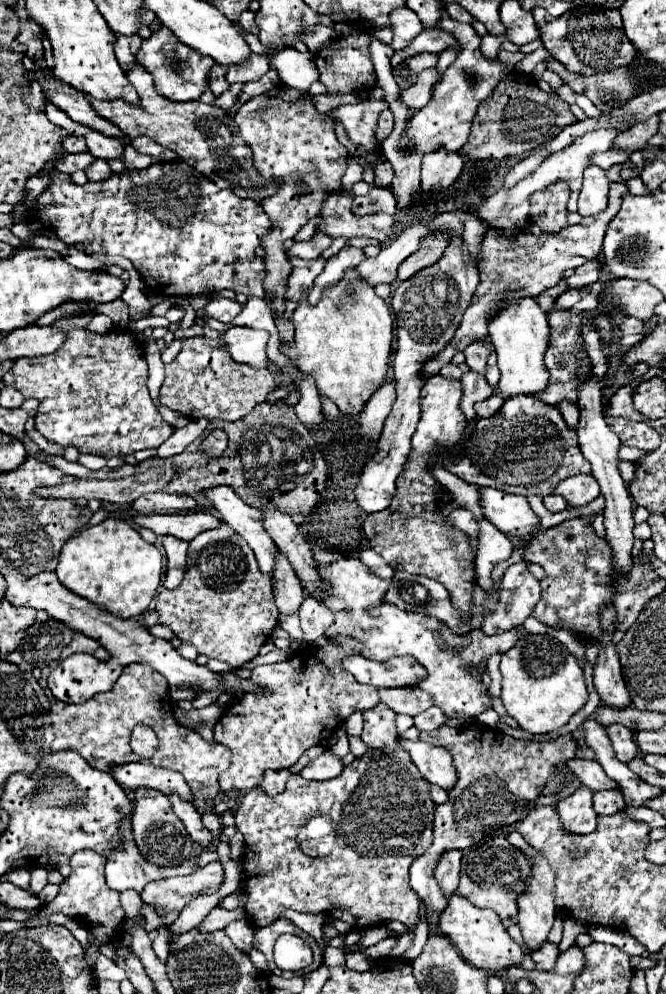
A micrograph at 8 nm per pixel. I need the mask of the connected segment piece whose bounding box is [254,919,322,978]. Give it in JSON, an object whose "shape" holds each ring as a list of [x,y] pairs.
{"shape":[[[278,919],[278,921],[274,921],[272,925],[266,925],[266,927],[262,927],[262,929],[256,929],[256,935],[254,935],[254,947],[264,953],[271,973],[283,975],[283,971],[276,966],[273,960],[274,943],[276,943],[276,939],[278,939],[282,933],[292,933],[292,935],[304,939],[304,941],[312,947],[312,951],[314,951],[314,961],[312,961],[312,965],[298,972],[289,971],[289,977],[287,978],[292,978],[297,975],[303,977],[307,973],[310,973],[310,971],[314,971],[320,967],[320,963],[322,963],[322,951],[320,951],[320,947],[318,947],[318,943],[316,943],[308,933],[300,931],[290,919]]]}

